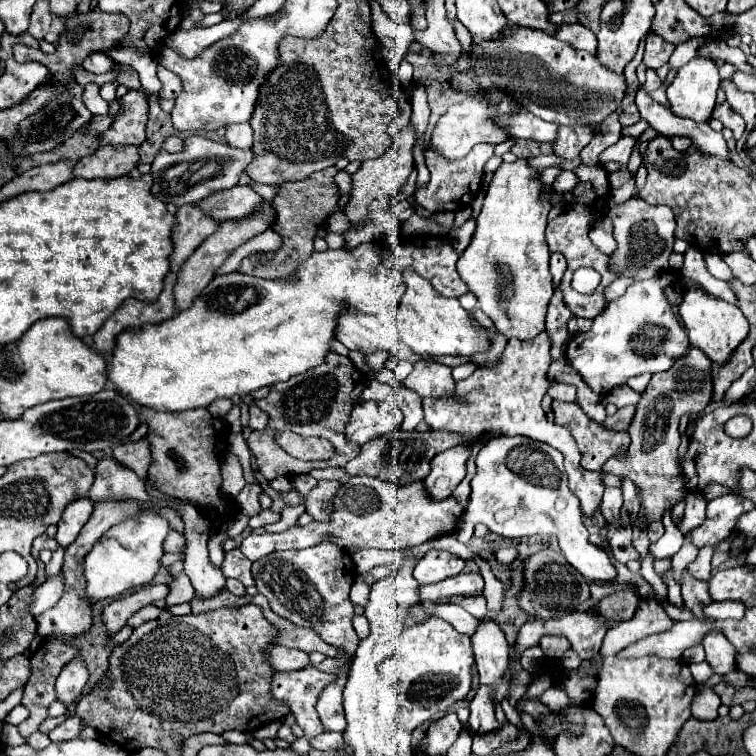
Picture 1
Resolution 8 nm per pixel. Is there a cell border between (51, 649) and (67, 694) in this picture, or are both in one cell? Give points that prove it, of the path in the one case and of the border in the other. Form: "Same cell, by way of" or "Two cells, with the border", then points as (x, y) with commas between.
Two cells, with the border (56, 700), (55, 682), (57, 681), (57, 678), (59, 677), (61, 670), (69, 662), (71, 662), (73, 658), (76, 658)

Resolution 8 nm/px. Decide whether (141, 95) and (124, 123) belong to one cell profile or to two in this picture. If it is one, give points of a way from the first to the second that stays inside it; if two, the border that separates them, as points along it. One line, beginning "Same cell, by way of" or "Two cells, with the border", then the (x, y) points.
Same cell, by way of (137, 112)

